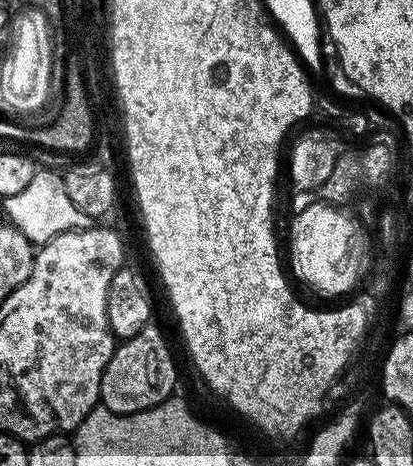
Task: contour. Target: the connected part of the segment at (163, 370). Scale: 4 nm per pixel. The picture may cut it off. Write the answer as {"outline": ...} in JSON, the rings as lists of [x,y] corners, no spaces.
{"outline":[[[151,326],[115,347],[100,382],[100,404],[121,416],[131,416],[171,399],[175,395],[174,383],[177,380],[178,368],[174,365],[174,356],[161,330]]]}

